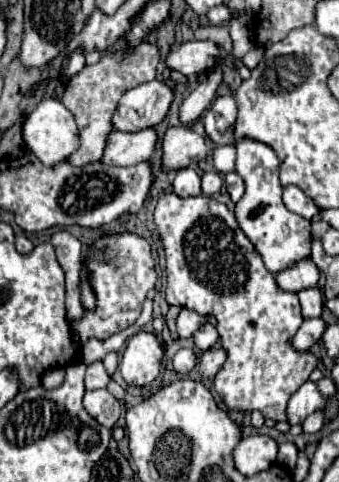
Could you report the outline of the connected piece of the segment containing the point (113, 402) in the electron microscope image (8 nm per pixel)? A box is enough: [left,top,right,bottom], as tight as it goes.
[83,389,121,429]

